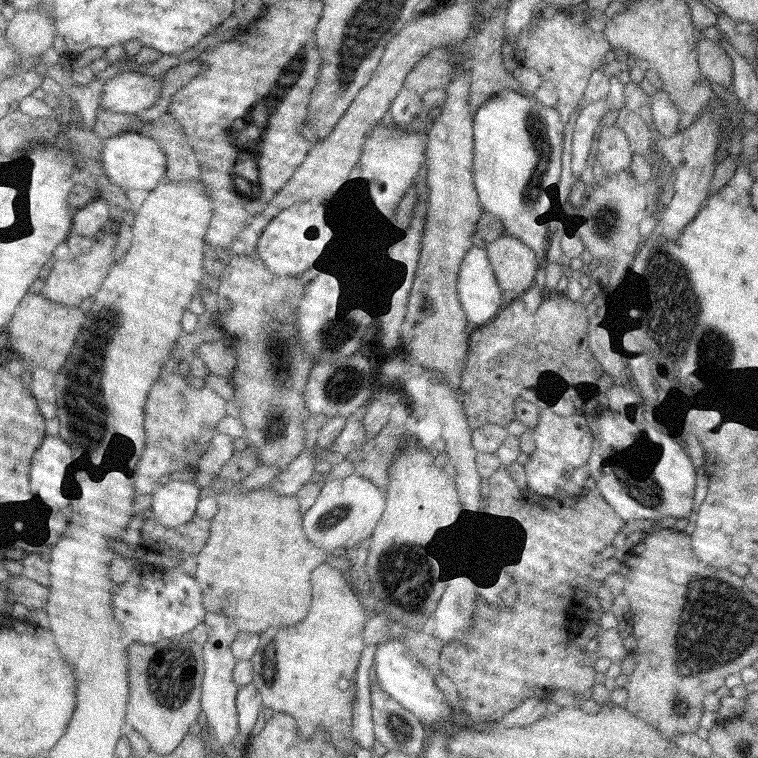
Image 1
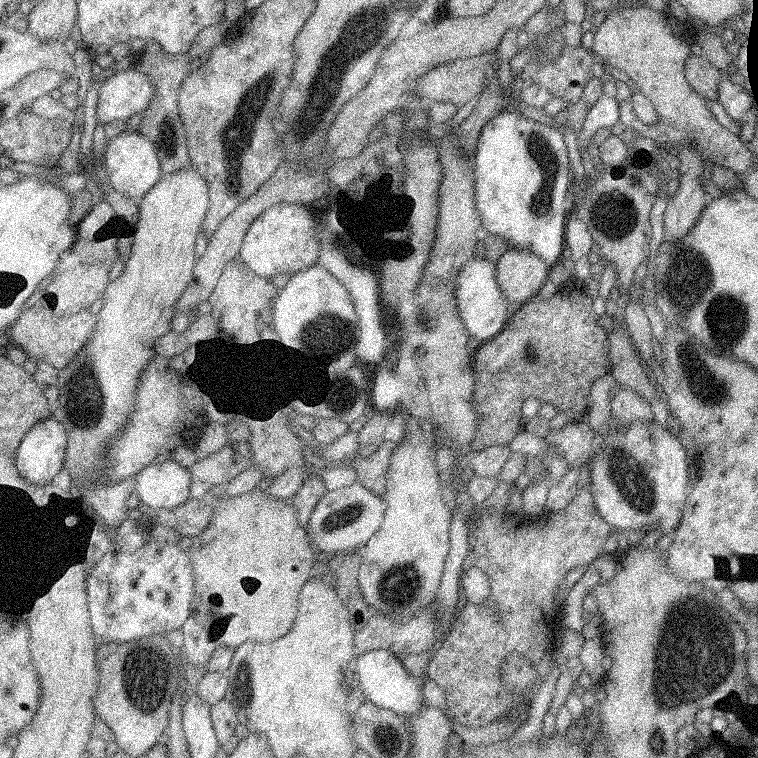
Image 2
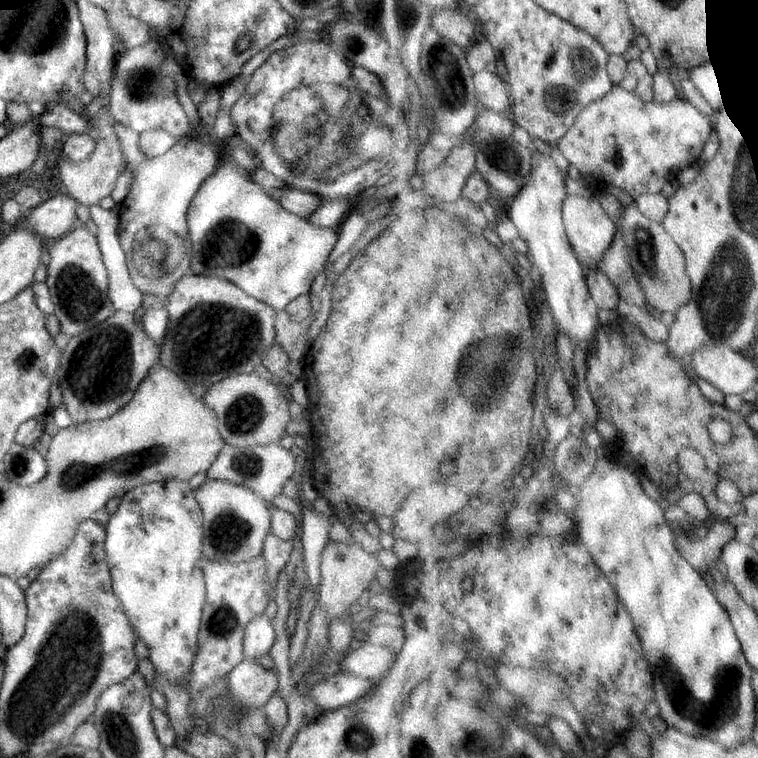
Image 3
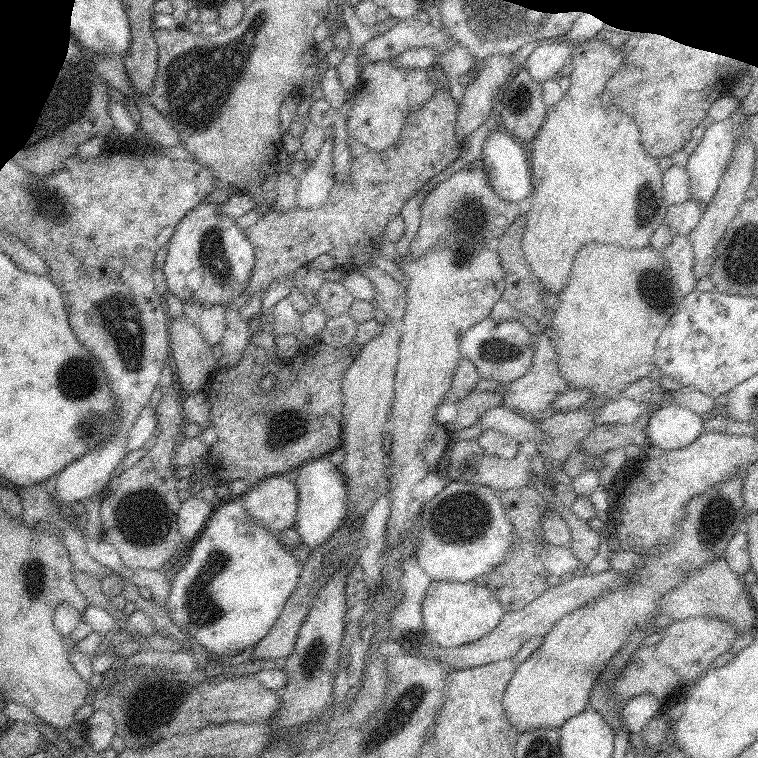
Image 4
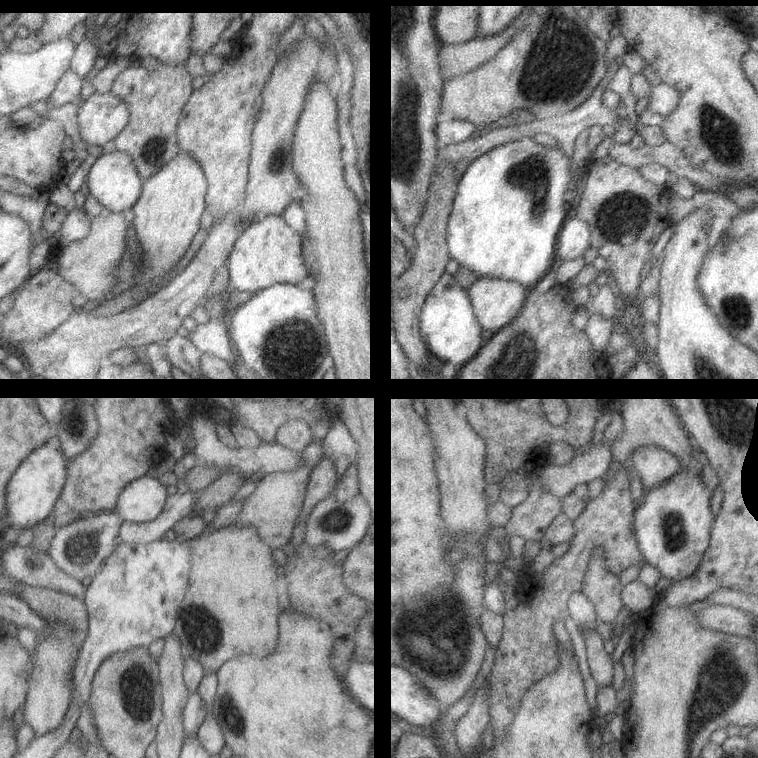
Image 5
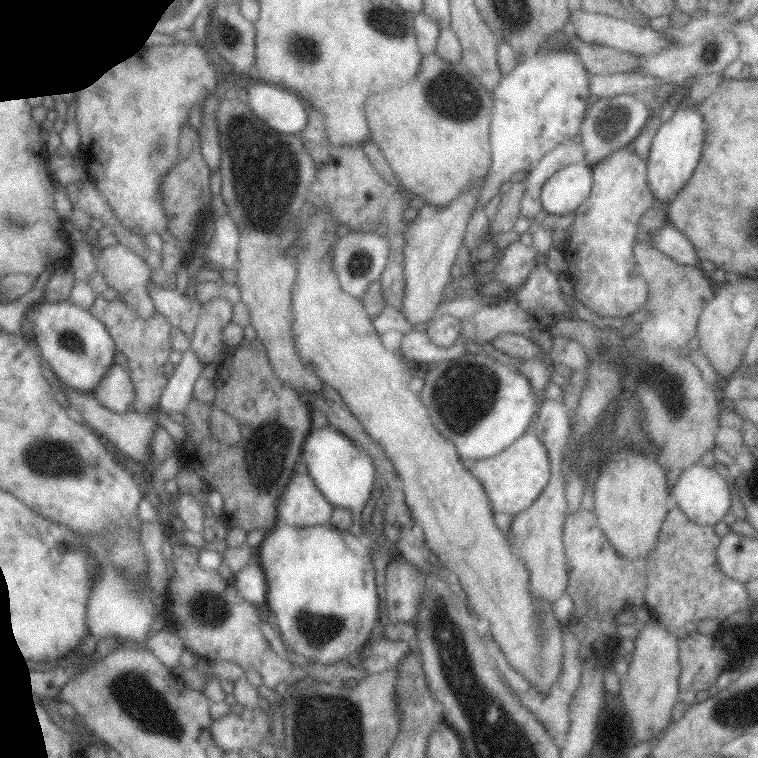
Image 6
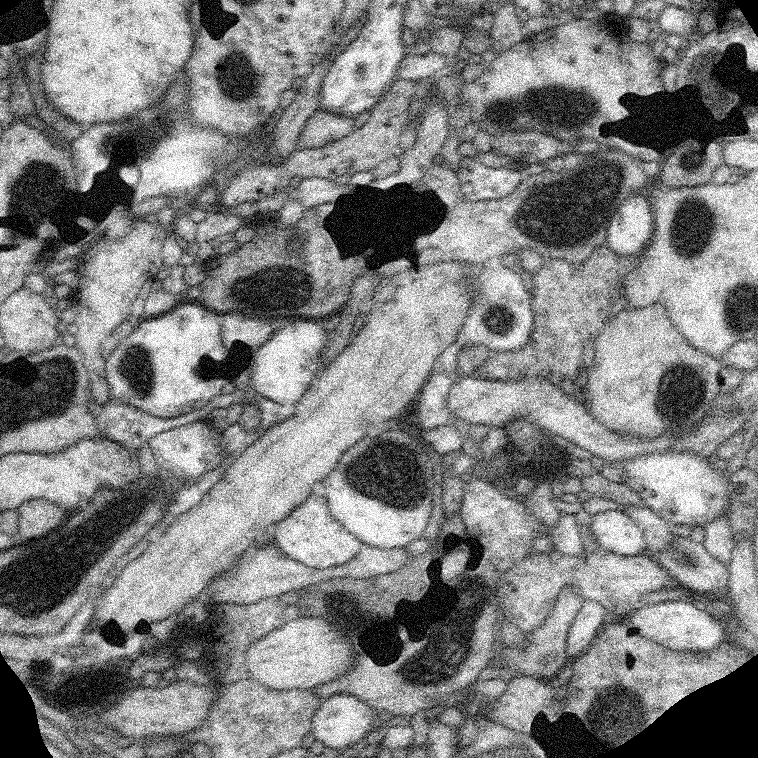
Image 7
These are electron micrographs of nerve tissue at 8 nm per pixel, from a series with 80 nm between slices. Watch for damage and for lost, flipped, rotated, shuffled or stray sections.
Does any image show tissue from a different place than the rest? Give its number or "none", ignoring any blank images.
3

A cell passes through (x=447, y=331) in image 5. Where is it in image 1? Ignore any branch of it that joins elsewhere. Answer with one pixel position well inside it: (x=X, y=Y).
(x=481, y=298)

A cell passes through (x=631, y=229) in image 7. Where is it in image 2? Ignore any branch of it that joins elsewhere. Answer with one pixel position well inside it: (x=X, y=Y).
(x=383, y=680)

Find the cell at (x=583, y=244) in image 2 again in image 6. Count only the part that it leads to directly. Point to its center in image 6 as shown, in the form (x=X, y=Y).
(x=250, y=581)

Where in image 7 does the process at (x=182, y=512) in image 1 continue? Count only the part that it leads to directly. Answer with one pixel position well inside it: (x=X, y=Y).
(x=613, y=529)

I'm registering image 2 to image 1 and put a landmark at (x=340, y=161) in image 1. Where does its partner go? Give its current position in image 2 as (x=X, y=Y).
(x=326, y=163)

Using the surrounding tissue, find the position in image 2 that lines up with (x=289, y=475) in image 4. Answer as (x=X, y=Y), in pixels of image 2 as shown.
(x=509, y=312)

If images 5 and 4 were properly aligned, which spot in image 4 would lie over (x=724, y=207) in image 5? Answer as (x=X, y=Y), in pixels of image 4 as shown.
(x=50, y=484)

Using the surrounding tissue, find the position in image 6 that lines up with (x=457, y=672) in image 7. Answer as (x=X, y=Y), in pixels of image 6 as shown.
(x=683, y=373)

